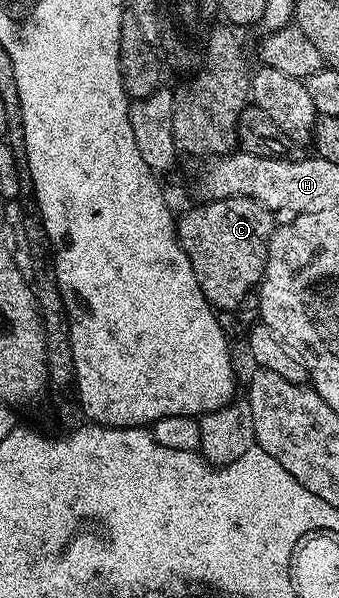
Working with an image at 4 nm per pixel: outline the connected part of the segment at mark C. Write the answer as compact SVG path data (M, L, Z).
M225 197L219 201L198 203L195 209L187 211L176 221L178 243L188 255L192 267L196 271L196 279L200 283L200 291L214 306L215 310L243 308L250 293L250 285L257 280L258 273L265 268L266 244L276 228L275 214L251 197Z

